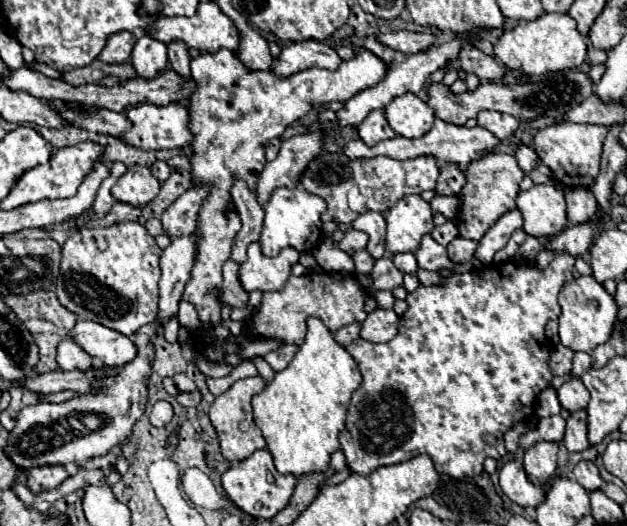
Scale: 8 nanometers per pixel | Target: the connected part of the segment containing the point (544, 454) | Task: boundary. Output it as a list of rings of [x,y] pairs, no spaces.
[[[540,440],[532,448],[526,450],[524,462],[526,462],[526,474],[530,482],[544,484],[558,468],[558,442],[546,442]]]

